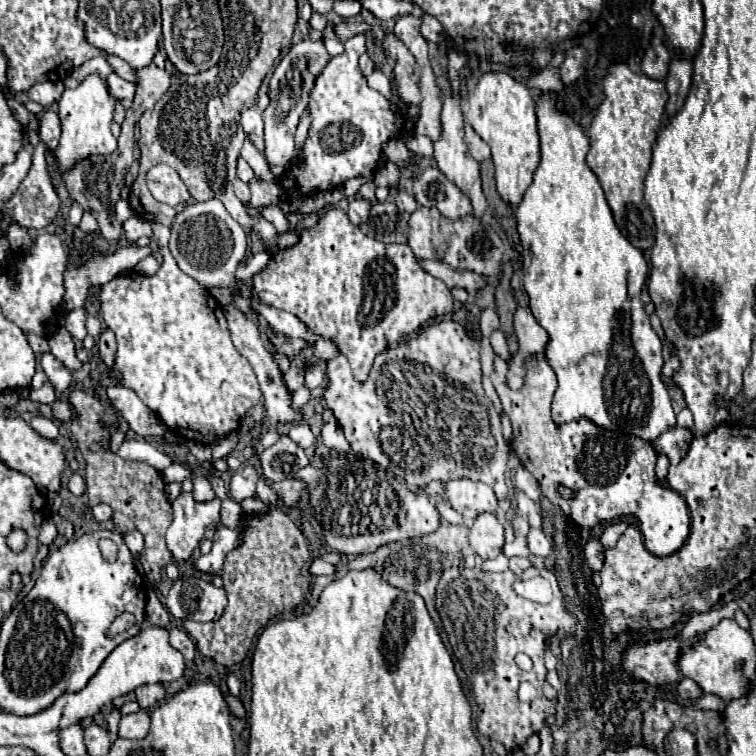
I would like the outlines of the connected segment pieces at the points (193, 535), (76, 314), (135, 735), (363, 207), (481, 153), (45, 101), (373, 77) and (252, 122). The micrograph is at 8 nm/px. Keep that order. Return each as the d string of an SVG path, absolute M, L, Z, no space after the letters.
M184 482L184 494L172 502L172 512L174 520L166 532L166 546L180 566L190 560L206 532L206 526L220 520L220 500L198 504L192 498L192 484Z
M78 308L78 310L72 310L64 316L64 328L78 340L84 340L86 336L86 328L84 328L84 322L86 322L86 310L84 308Z
M138 710L136 714L122 716L118 736L130 740L142 740L148 734L148 728L150 728L150 714L146 710Z
M356 196L356 198L350 198L350 206L348 206L348 218L354 226L360 226L364 224L364 220L368 220L368 212L370 212L370 202Z
M466 124L466 144L468 144L468 150L476 162L484 162L490 158L488 144L472 130L470 124Z
M42 82L42 84L34 84L34 86L26 92L26 96L28 96L28 100L42 104L44 108L50 108L54 102L60 100L62 92L64 92L62 82L56 82L56 84L52 84L52 82Z
M375 70L371 75L366 77L368 85L380 92L384 97L390 98L392 92L390 92L390 80L380 70Z
M250 108L246 112L242 112L242 120L240 120L242 128L246 134L264 134L264 120L262 120L262 112L256 108Z

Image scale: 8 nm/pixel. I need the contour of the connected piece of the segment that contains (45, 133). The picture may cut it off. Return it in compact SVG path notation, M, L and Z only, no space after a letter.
M50 110L44 112L44 116L40 120L40 138L46 144L48 152L56 150L56 144L60 138L60 120L58 120L56 112L50 112Z

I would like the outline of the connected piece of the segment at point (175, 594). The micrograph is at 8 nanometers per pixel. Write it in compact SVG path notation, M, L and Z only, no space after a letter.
M194 576L186 582L178 578L166 596L166 608L180 622L212 622L218 620L226 608L226 592L224 588L216 588L212 582Z

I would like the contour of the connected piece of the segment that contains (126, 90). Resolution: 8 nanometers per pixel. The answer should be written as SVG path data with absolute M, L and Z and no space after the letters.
M110 74L110 76L106 78L106 84L108 84L108 88L110 88L110 92L112 92L112 96L114 96L116 100L122 100L122 98L132 100L134 94L136 94L136 86L134 86L132 82L122 80L122 78L116 76L116 74Z

